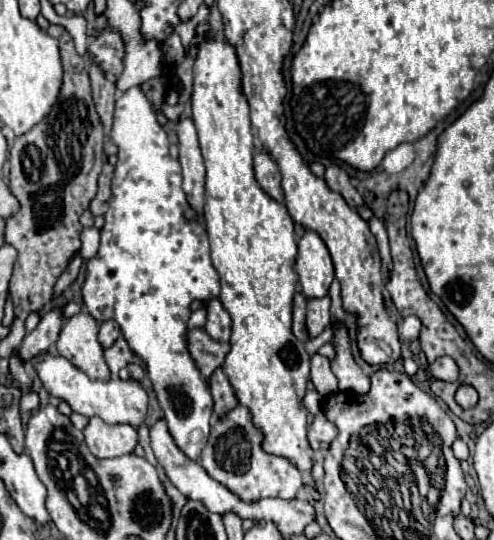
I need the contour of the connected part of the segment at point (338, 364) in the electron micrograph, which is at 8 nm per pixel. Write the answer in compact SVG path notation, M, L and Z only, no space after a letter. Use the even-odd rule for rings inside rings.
M341 324L337 326L333 344L335 344L335 350L337 350L337 356L331 362L331 370L339 378L339 390L341 392L351 390L351 392L357 392L357 394L367 394L369 392L369 376L363 374L363 370L355 364L355 360L351 356L345 326L341 326Z

